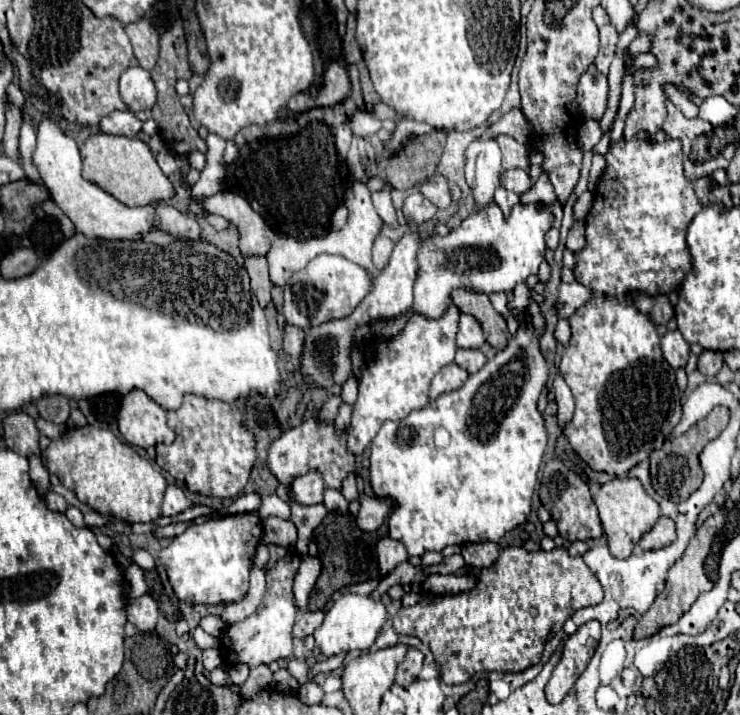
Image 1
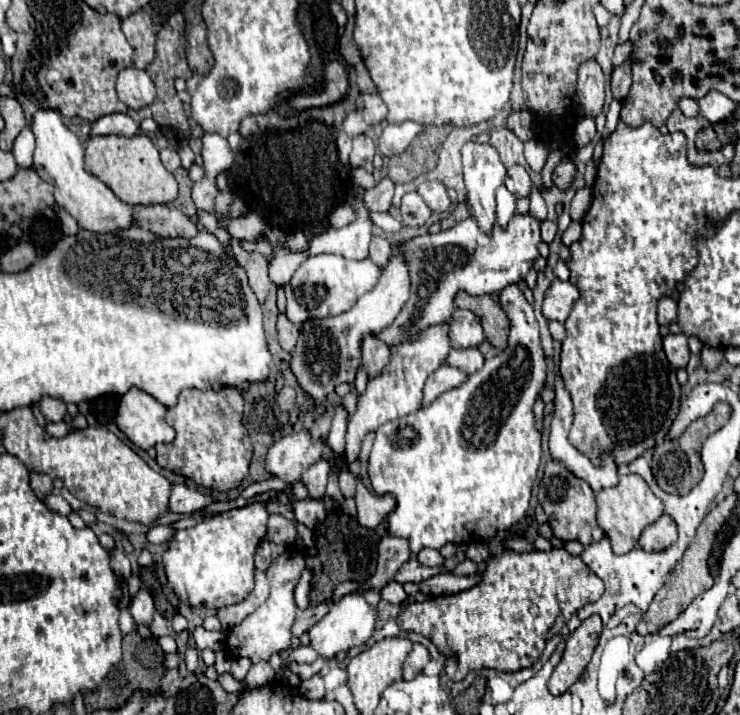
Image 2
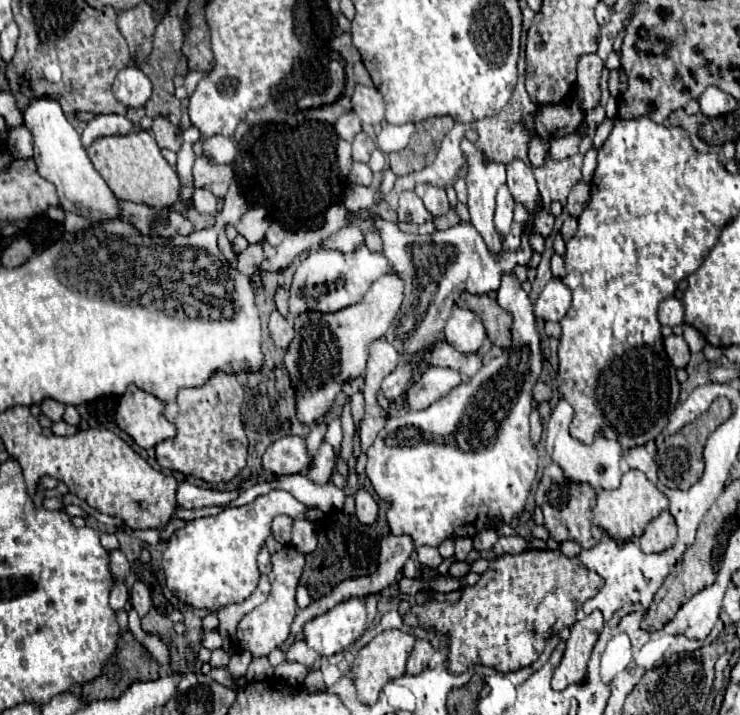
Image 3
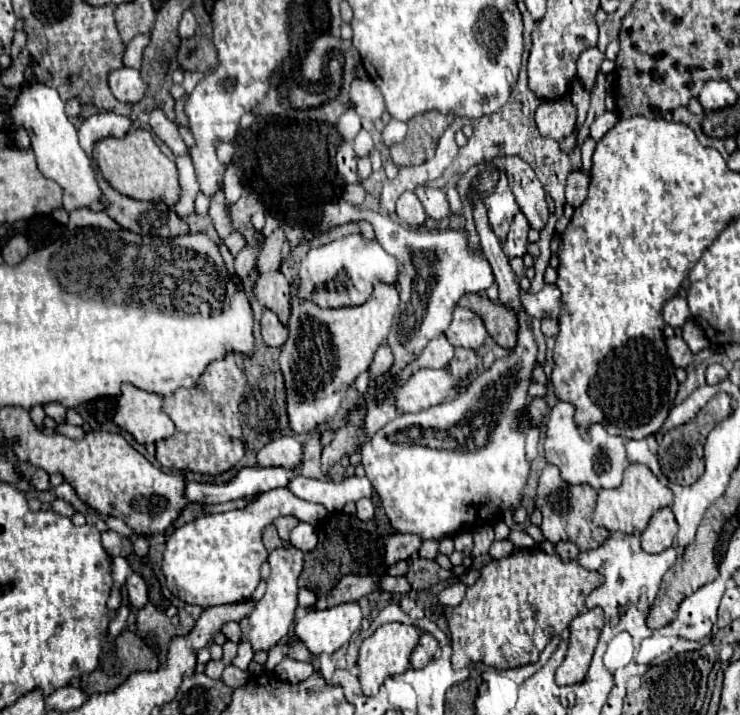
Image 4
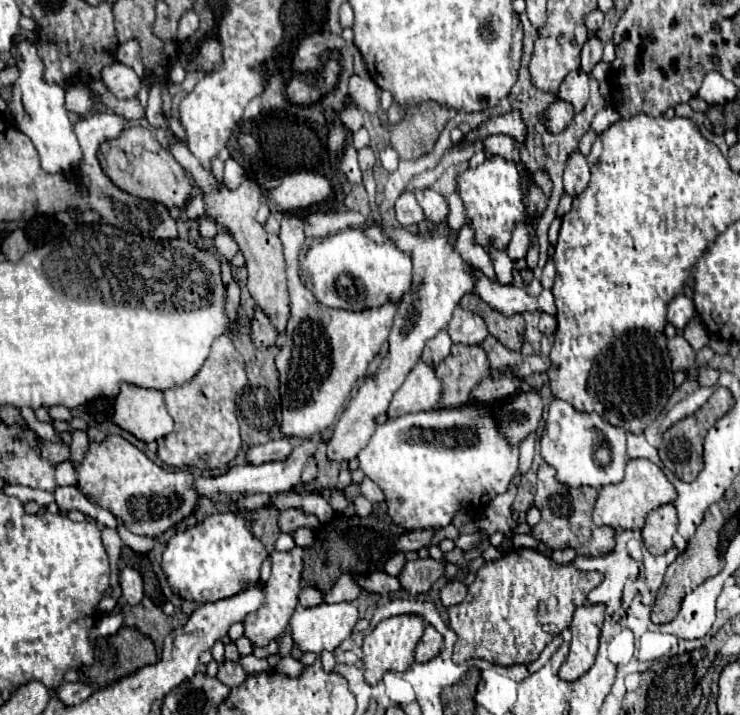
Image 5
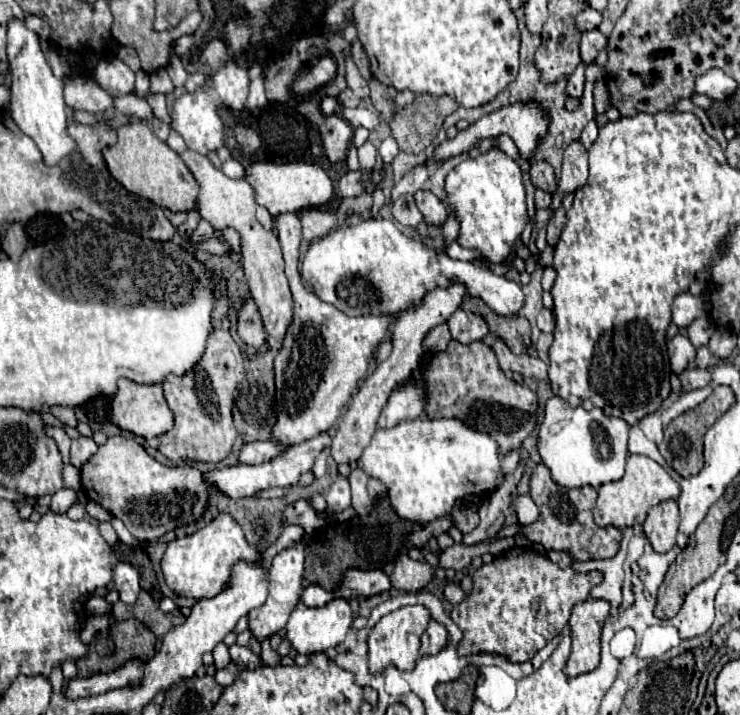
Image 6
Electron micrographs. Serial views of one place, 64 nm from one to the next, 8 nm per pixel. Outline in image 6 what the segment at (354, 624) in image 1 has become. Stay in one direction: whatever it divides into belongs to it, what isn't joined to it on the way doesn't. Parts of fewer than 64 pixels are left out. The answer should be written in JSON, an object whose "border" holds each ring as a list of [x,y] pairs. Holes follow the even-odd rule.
{"border":[[[334,600],[322,608],[310,608],[310,606],[304,606],[302,602],[298,602],[298,606],[292,610],[290,620],[286,624],[286,638],[290,640],[292,648],[298,654],[324,652],[324,650],[334,648],[340,642],[344,642],[346,632],[352,626],[352,620],[354,620],[354,614],[352,614],[348,600]]]}

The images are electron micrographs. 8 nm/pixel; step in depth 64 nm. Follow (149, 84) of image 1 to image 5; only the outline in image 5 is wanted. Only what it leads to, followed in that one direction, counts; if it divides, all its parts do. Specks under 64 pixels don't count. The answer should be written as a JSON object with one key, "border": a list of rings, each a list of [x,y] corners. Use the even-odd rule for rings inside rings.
{"border":[[[112,62],[102,68],[102,82],[116,98],[134,98],[140,90],[140,78],[130,66],[122,62]]]}

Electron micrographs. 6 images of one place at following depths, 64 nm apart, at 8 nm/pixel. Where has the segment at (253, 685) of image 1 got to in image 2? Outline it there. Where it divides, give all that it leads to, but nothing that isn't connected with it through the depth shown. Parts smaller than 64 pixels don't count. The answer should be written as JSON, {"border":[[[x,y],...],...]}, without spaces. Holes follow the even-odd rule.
{"border":[[[266,660],[256,662],[256,664],[252,664],[252,666],[250,666],[248,676],[244,678],[244,688],[248,690],[248,688],[264,686],[264,684],[272,682],[272,680],[274,680],[274,676],[276,676],[276,672],[272,670],[272,666],[270,666]]]}

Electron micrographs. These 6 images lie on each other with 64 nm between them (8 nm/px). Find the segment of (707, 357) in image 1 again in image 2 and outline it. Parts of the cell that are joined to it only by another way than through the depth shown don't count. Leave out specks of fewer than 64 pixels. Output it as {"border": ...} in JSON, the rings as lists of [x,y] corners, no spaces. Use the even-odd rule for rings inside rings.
{"border":[[[710,346],[702,348],[702,366],[706,370],[714,370],[720,364],[722,358],[724,358],[724,350],[722,348],[710,348]]]}

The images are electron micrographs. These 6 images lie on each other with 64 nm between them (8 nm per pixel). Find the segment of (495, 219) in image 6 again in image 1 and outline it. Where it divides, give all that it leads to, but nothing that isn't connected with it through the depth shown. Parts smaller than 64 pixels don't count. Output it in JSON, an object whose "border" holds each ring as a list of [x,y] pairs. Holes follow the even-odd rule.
{"border":[[[498,188],[496,190],[496,194],[494,194],[494,202],[502,208],[502,212],[504,212],[504,218],[508,218],[508,214],[510,214],[510,210],[512,210],[512,206],[514,204],[518,204],[520,202],[520,198],[514,194],[514,192],[508,192],[506,188]]]}

